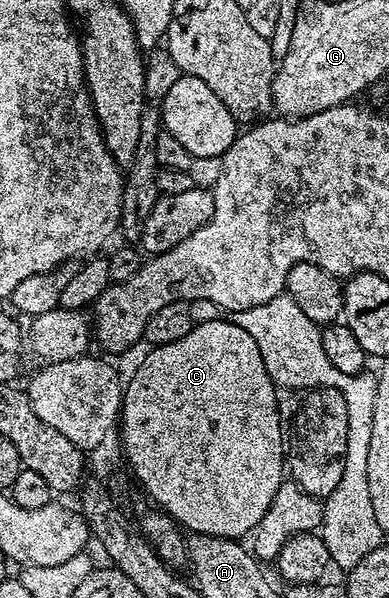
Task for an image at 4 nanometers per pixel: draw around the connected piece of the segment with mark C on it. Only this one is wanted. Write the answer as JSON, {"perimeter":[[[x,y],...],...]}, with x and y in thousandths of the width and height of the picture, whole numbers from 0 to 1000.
{"perimeter":[[[589,532],[540,533],[532,540],[519,537],[501,538],[496,550],[483,557],[483,564],[468,564],[463,570],[447,570],[442,577],[411,577],[409,580],[386,580],[378,585],[375,602],[357,610],[344,620],[344,629],[337,630],[334,640],[321,642],[314,656],[314,684],[308,689],[308,721],[314,714],[314,747],[324,753],[324,774],[332,793],[339,796],[342,806],[355,808],[370,819],[386,826],[383,839],[404,844],[427,860],[437,861],[458,876],[460,883],[476,885],[481,890],[504,895],[542,895],[545,898],[566,898],[568,901],[596,901],[604,905],[620,903],[620,895],[640,896],[661,881],[663,873],[689,858],[689,848],[699,844],[699,834],[710,831],[710,821],[720,818],[720,811],[730,806],[730,727],[725,734],[725,694],[715,689],[715,661],[702,637],[694,634],[689,617],[679,610],[679,597],[668,597],[668,577],[658,577],[658,570],[648,570],[648,564],[638,564],[638,557],[627,557],[627,550],[617,550],[617,543],[591,538]]]}

